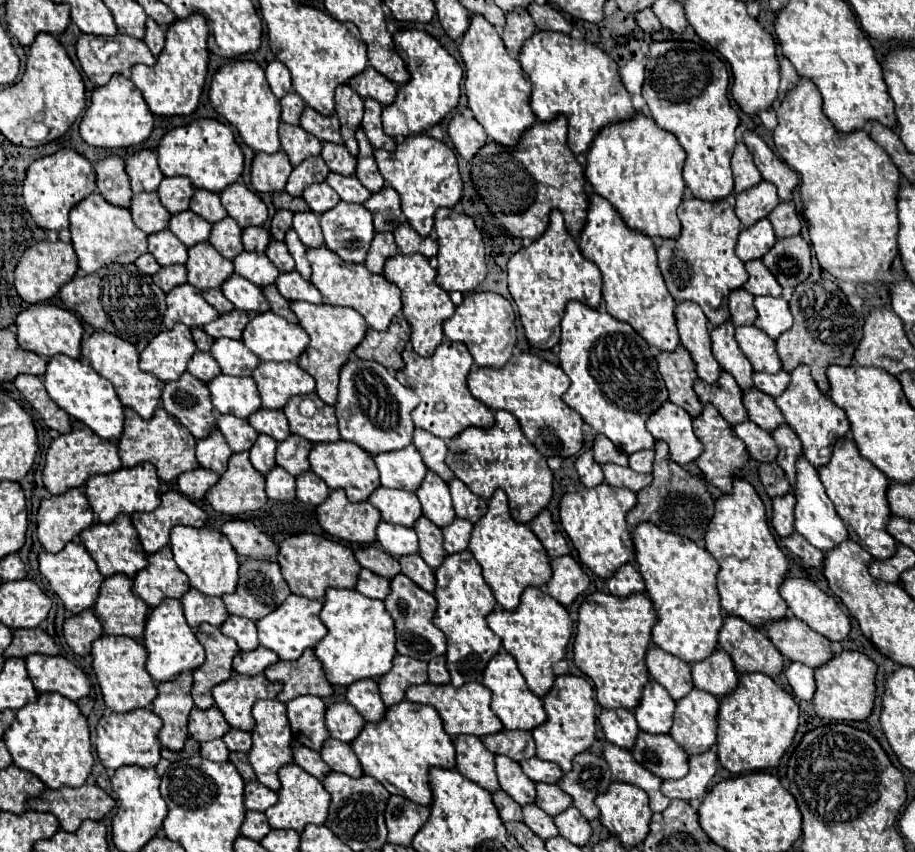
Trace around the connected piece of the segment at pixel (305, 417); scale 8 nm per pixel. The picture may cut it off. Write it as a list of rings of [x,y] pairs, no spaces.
[[[315,392],[290,398],[284,406],[284,414],[290,422],[292,434],[298,434],[314,444],[340,440],[334,408],[324,404]]]

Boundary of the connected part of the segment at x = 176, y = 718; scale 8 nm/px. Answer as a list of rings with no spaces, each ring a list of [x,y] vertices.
[[[186,672],[172,682],[158,684],[158,696],[152,702],[152,712],[164,722],[160,730],[160,742],[174,752],[180,752],[188,738],[188,716],[194,708],[190,690],[192,672]]]

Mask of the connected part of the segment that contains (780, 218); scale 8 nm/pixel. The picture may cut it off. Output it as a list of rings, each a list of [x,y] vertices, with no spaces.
[[[780,202],[772,214],[768,216],[768,220],[774,226],[774,232],[778,238],[788,238],[788,236],[796,236],[800,234],[800,218],[796,214],[796,204],[794,202]]]

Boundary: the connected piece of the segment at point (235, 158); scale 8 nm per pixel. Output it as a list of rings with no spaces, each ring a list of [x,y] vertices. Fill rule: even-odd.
[[[210,118],[196,120],[188,126],[170,130],[158,146],[158,164],[164,176],[186,176],[194,188],[220,194],[224,188],[234,184],[244,170],[244,154],[238,148],[232,130]]]

